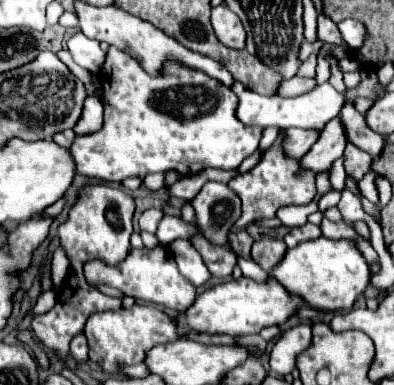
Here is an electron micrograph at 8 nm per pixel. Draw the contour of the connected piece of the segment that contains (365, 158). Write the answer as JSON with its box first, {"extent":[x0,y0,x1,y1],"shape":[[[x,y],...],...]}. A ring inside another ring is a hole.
{"extent":[343,142,373,180],"shape":[[[351,142],[347,144],[343,158],[345,158],[345,172],[351,174],[355,180],[361,180],[367,174],[367,170],[371,168],[371,162],[373,162],[373,158],[369,154],[361,152]]]}

